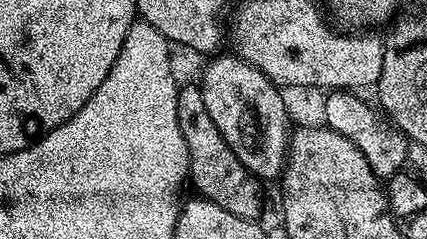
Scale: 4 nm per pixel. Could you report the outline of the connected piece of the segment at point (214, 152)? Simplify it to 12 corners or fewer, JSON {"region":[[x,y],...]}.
{"region":[[199,87],[178,91],[191,187],[259,221],[261,181],[218,134]]}

